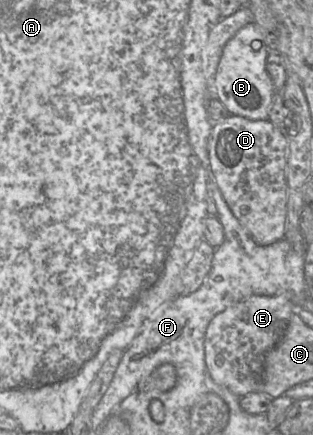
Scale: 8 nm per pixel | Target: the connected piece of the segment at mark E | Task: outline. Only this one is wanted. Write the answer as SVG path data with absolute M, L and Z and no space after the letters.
M252 295L217 314L204 339L205 363L213 381L240 398L258 391L265 358L281 340L295 307L284 295Z

